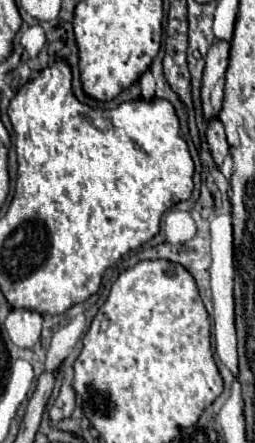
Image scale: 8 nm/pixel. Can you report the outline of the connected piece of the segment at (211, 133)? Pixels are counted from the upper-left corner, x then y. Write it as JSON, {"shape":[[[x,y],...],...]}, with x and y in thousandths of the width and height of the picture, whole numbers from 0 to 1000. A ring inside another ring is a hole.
{"shape":[[[859,264],[820,269],[820,282],[812,282],[812,323],[820,323],[820,336],[827,336],[827,350],[835,350],[843,368],[867,377],[875,359],[898,345],[898,323],[882,314],[882,291],[875,291],[875,278],[859,273]]]}

